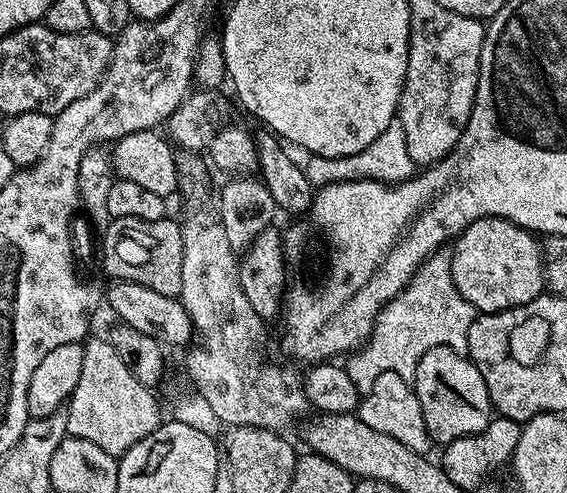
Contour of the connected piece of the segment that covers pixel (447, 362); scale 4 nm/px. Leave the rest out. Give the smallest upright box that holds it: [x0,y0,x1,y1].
[414,347,494,446]

